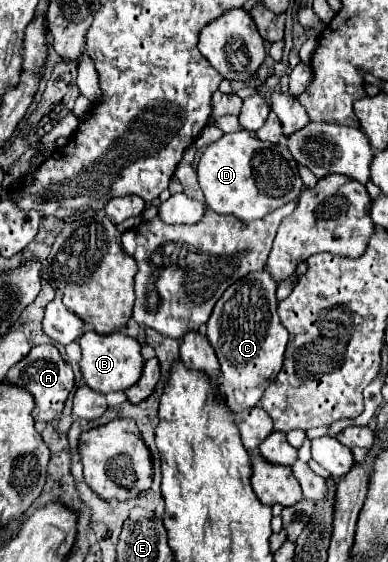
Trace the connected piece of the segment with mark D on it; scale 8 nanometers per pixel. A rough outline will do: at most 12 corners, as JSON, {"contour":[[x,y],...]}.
{"contour":[[248,131],[208,145],[206,207],[262,219],[304,187],[284,145]]}

